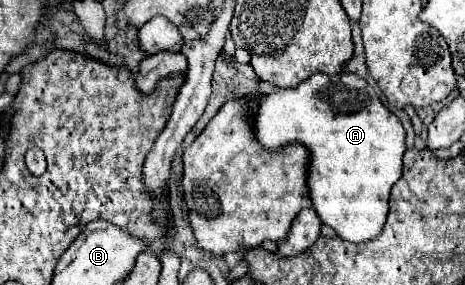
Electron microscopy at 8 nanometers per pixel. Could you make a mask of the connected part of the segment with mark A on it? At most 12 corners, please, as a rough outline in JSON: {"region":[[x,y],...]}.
{"region":[[365,78],[259,92],[255,140],[309,150],[323,224],[375,238],[405,130]]}

